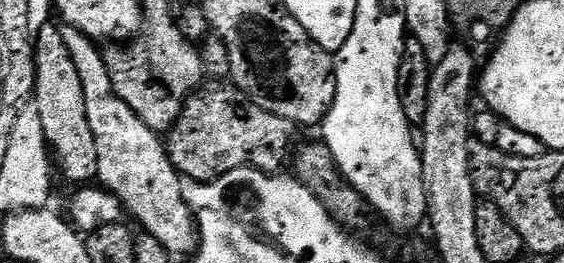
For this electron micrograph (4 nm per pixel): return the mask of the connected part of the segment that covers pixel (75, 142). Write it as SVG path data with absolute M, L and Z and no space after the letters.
M45 24L36 29L33 40L33 55L35 58L35 90L33 99L41 112L41 123L44 126L44 138L53 153L54 163L63 171L67 180L72 180L75 186L83 186L94 181L99 175L97 170L97 142L93 142L93 130L89 130L89 118L85 114L85 90L81 90L81 78L77 78L77 66L73 66L73 58L65 46L60 27Z

